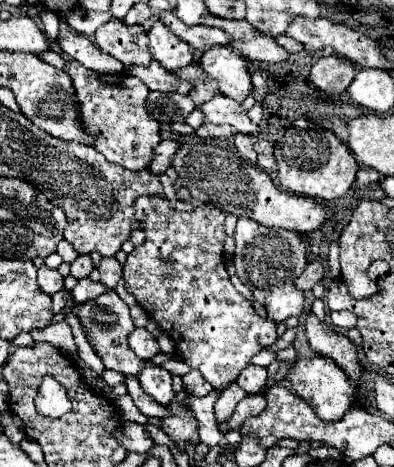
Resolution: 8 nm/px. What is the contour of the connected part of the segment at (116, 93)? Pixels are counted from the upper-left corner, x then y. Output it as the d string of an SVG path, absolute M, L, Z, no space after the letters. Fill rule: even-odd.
M68 61L64 71L72 77L80 125L82 131L94 139L92 147L108 161L130 171L146 169L152 161L152 149L160 143L158 121L144 107L150 89L136 77L124 73L102 75L80 65L78 61Z

